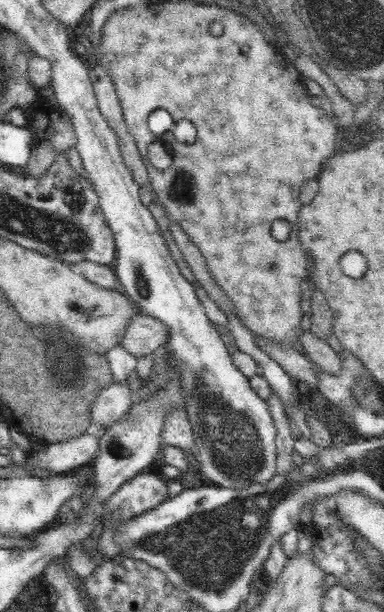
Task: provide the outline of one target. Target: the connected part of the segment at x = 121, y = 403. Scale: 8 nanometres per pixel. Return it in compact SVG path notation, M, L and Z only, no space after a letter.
M112 382L101 389L90 406L90 422L104 426L115 424L131 408L131 389L128 384Z

